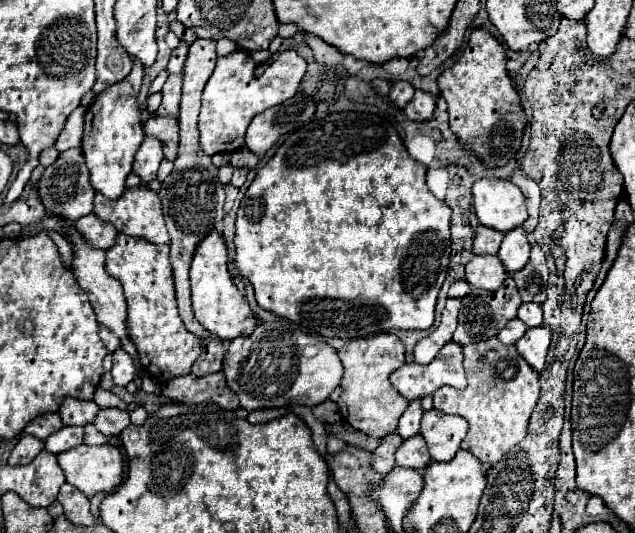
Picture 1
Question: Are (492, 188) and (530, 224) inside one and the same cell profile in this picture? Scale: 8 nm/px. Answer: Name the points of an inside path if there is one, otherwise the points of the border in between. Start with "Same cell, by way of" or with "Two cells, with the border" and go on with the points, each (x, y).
Two cells, with the border (509, 177), (510, 180), (513, 183), (515, 183), (515, 185), (517, 185), (519, 189), (521, 189), (526, 199), (528, 219), (522, 224), (522, 226)

